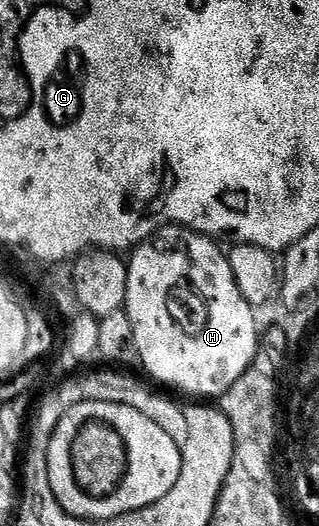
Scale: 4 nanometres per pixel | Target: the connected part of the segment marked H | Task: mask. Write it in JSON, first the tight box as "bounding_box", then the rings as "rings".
{"bounding_box":[123,230,259,400],"rings":[[[165,230],[165,234],[157,234],[146,238],[140,246],[136,247],[128,255],[127,265],[127,292],[125,293],[125,305],[123,307],[125,315],[131,320],[131,328],[135,332],[135,348],[140,365],[145,365],[145,370],[157,382],[162,382],[165,386],[170,386],[173,390],[182,390],[185,394],[190,394],[193,400],[217,400],[228,392],[237,380],[252,364],[257,349],[253,347],[253,334],[259,330],[259,322],[249,322],[249,313],[254,311],[254,307],[249,305],[247,300],[239,292],[235,284],[235,276],[231,272],[231,264],[224,249],[220,249],[214,239],[206,238],[203,234],[197,236],[193,234],[181,234],[181,230]]]}

